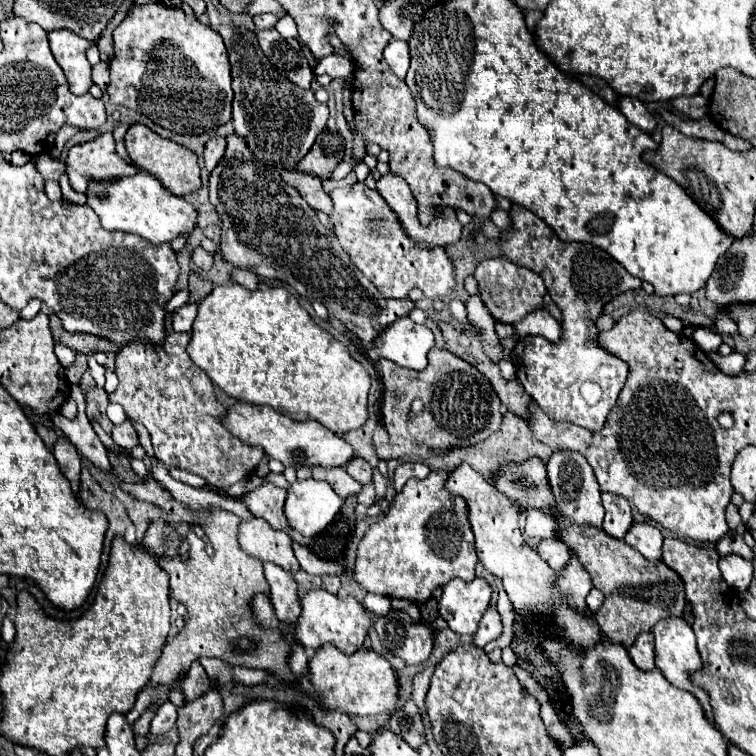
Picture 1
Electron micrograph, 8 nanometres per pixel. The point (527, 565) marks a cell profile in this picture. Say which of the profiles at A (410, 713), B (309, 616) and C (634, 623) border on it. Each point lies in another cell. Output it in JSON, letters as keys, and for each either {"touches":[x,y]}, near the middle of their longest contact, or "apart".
{"A":"apart","B":"apart","C":{"touches":[597,624]}}

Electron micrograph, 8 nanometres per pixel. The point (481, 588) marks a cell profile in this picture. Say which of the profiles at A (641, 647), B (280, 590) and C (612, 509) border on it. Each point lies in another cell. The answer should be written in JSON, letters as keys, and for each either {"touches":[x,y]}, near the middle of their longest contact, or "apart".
{"A":"apart","B":"apart","C":"apart"}

